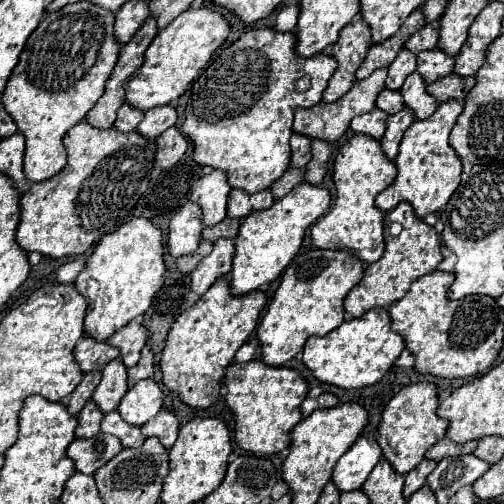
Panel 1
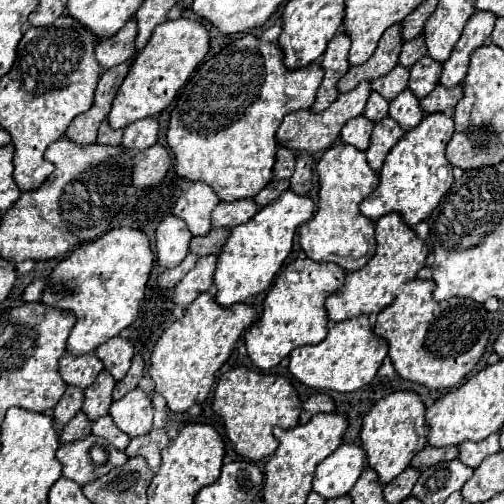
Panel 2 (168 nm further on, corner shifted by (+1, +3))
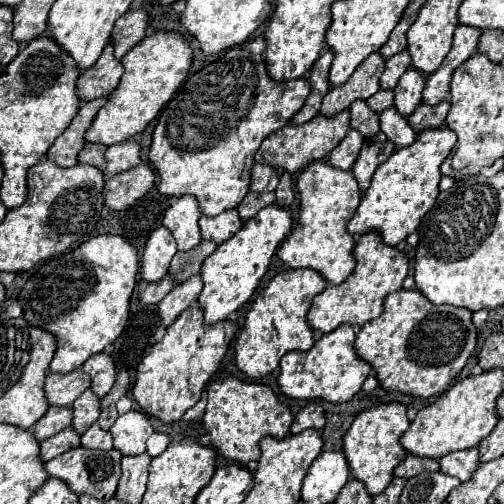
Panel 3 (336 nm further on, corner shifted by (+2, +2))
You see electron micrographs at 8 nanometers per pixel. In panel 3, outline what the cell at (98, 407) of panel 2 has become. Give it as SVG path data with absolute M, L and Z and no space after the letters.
M88 388L72 404L72 410L74 410L72 426L76 428L76 432L84 434L98 420L98 416L100 416L100 398Z

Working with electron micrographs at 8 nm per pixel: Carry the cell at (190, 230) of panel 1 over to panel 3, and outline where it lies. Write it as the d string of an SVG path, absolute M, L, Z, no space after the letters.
M166 226L156 228L150 234L144 254L142 254L142 264L140 264L142 278L148 282L160 280L168 272L170 262L176 252L178 252L178 248L176 248L176 240L174 240L172 232Z

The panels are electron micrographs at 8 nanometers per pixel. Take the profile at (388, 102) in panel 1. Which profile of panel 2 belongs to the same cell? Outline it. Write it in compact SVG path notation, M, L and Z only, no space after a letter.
M375 91L369 95L369 101L367 101L367 105L365 105L365 111L363 111L363 117L367 117L369 121L381 121L381 119L385 119L387 117L387 111L389 111L389 103L381 97L381 95L377 95Z

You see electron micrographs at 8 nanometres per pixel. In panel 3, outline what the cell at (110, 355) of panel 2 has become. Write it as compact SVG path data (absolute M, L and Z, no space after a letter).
M106 352L94 354L90 356L84 364L82 370L86 370L86 374L92 376L92 390L102 398L106 392L110 392L110 388L116 382L116 366L114 366L114 358Z

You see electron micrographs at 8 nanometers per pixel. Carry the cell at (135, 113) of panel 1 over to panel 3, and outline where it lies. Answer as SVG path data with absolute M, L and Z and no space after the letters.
M86 144L84 146L84 150L80 152L80 158L78 158L78 162L82 162L82 164L92 164L92 166L96 166L96 168L104 168L104 152L108 150L108 146L104 146L104 144Z

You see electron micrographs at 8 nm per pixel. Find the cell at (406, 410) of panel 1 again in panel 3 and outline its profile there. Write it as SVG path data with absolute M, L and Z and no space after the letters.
M400 402L380 404L370 410L360 412L350 430L344 434L344 454L350 464L352 474L366 484L366 490L376 496L380 494L394 478L394 468L408 456L404 446L400 444L400 436L410 428L410 420L406 416L406 406Z

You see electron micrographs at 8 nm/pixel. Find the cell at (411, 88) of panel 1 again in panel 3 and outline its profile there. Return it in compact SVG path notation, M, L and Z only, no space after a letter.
M394 106L380 112L380 130L396 144L396 148L404 148L416 140L416 134L408 124L408 118L402 116Z

